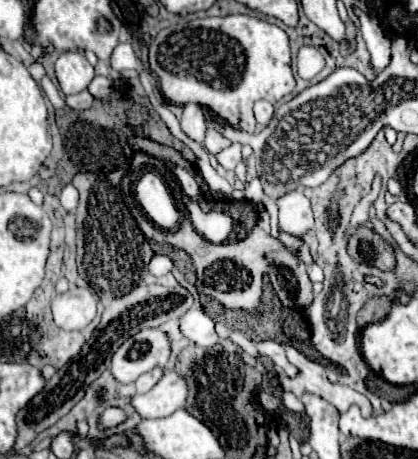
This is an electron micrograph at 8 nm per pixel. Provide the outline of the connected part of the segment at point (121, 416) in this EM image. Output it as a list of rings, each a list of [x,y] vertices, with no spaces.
[[[106,407],[106,411],[98,417],[98,427],[100,431],[114,431],[118,425],[126,421],[126,417],[128,415],[120,407]]]

